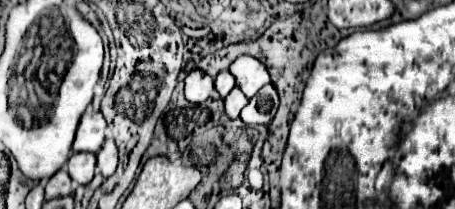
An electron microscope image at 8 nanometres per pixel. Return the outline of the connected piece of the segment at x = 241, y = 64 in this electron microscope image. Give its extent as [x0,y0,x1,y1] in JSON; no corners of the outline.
[230,55,270,99]

